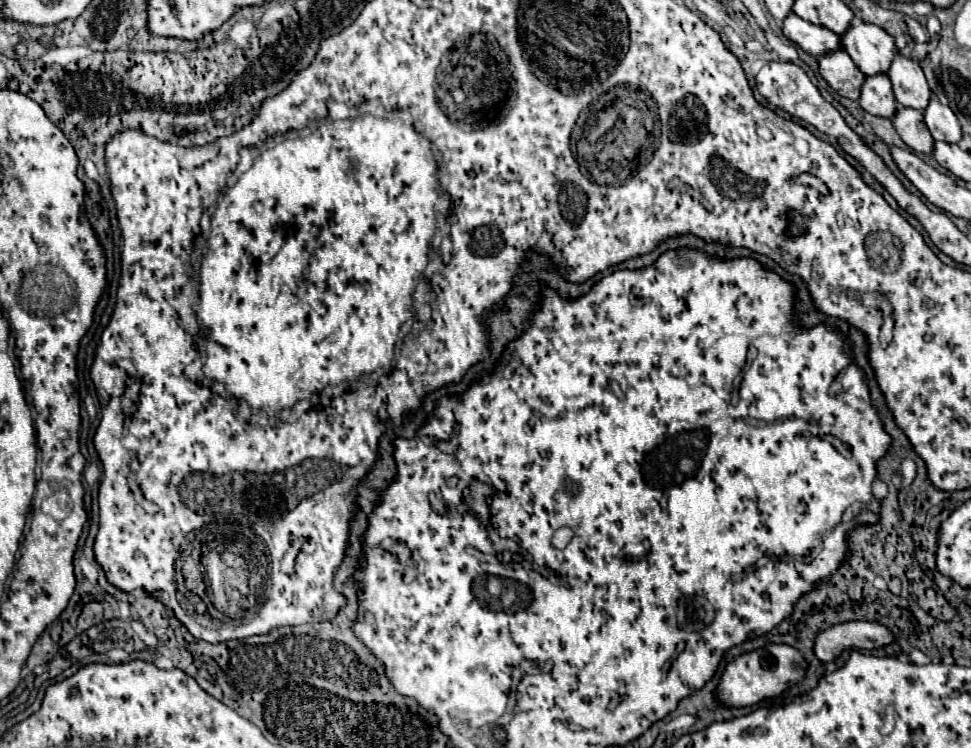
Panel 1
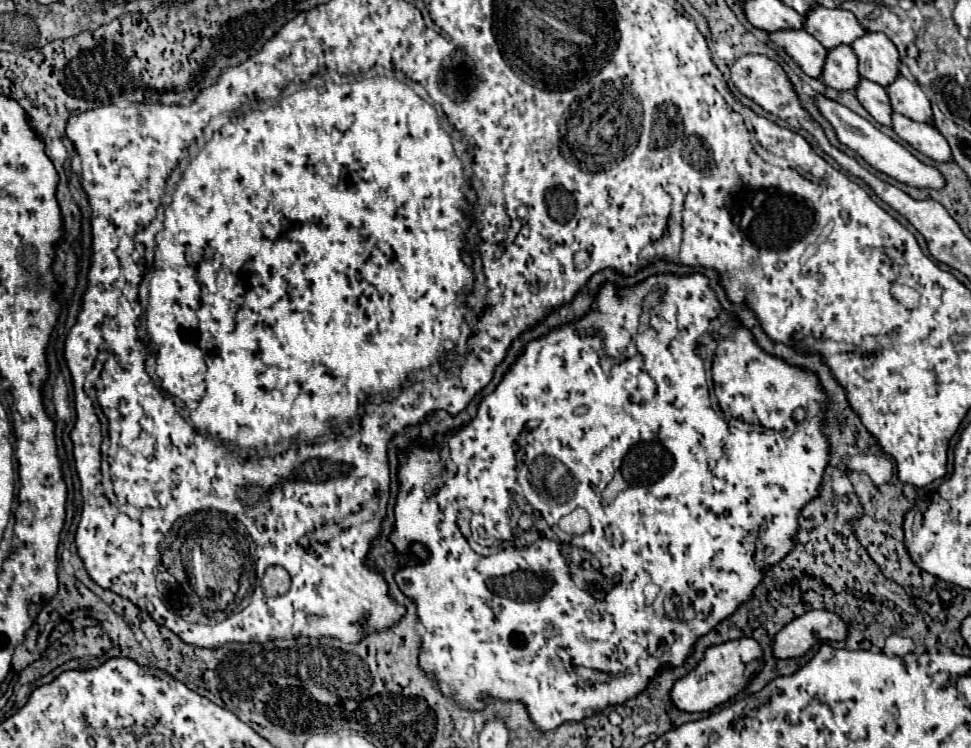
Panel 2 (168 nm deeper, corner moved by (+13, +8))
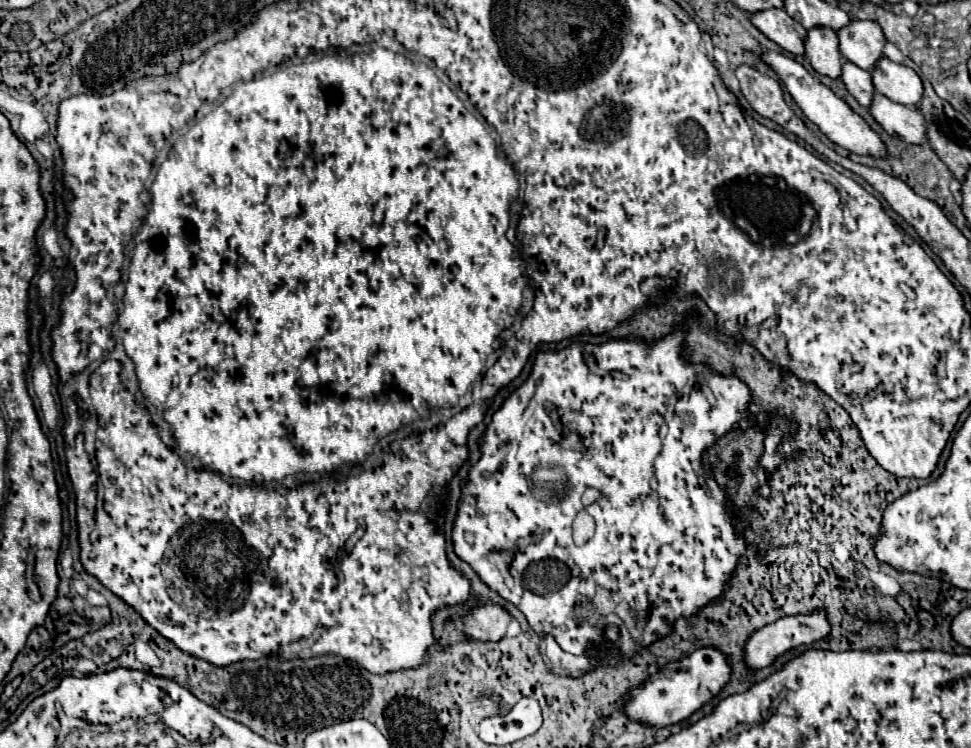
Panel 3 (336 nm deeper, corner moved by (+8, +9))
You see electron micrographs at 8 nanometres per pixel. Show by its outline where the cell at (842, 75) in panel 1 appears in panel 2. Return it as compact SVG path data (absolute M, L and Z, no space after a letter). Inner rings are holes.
M778 29L768 33L768 37L774 45L782 47L806 75L820 79L818 73L822 73L822 57L826 57L826 49L818 45L810 33L804 29Z

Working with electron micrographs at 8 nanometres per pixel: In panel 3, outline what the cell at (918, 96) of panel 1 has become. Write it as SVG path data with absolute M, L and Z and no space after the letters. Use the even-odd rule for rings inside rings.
M853 20L837 34L841 54L859 68L871 72L871 64L883 56L883 46L887 42L881 26L873 20Z

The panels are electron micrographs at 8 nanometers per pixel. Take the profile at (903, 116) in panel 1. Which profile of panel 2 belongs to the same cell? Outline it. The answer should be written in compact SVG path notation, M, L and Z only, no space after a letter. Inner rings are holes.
M860 79L856 89L854 89L860 105L880 123L880 125L890 125L890 101L886 101L886 89L874 81L868 81L868 79Z

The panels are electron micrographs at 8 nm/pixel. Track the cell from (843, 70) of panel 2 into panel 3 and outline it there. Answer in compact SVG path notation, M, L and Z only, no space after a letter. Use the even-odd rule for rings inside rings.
M813 28L807 32L805 52L813 70L821 76L839 78L843 54L839 52L839 36L831 28Z

